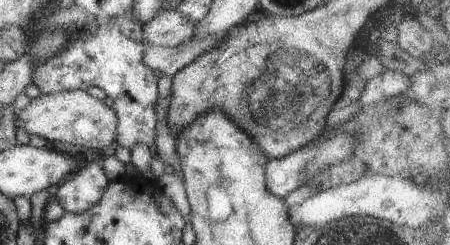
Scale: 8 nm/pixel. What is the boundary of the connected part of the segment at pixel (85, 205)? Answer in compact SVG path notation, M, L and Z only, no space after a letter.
M96 162L88 163L52 190L52 198L56 199L66 212L79 214L101 200L109 183L104 170Z

